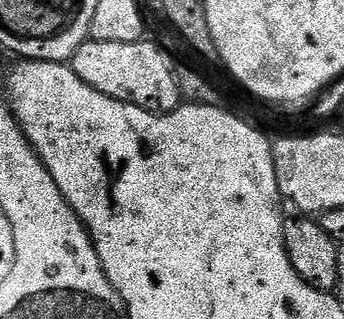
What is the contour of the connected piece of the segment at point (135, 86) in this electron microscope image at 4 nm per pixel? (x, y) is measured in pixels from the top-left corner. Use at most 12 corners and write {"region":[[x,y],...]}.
{"region":[[151,39],[87,40],[72,68],[147,113],[183,100],[175,62]]}

